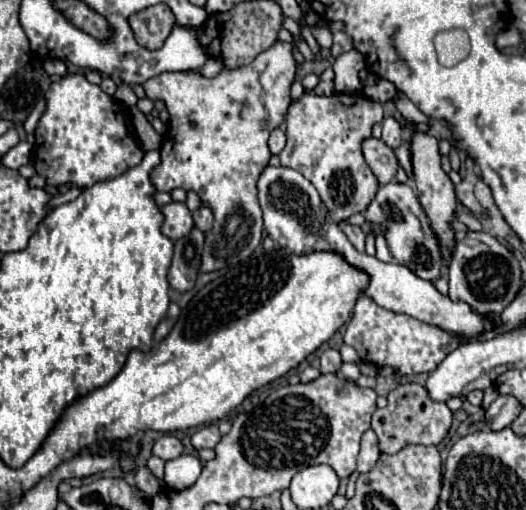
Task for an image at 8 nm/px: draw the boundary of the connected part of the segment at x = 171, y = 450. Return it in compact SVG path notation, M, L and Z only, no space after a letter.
M164 434L154 442L152 454L162 458L162 460L174 460L174 458L178 458L182 454L182 444L180 444L178 438L174 438L170 434Z

